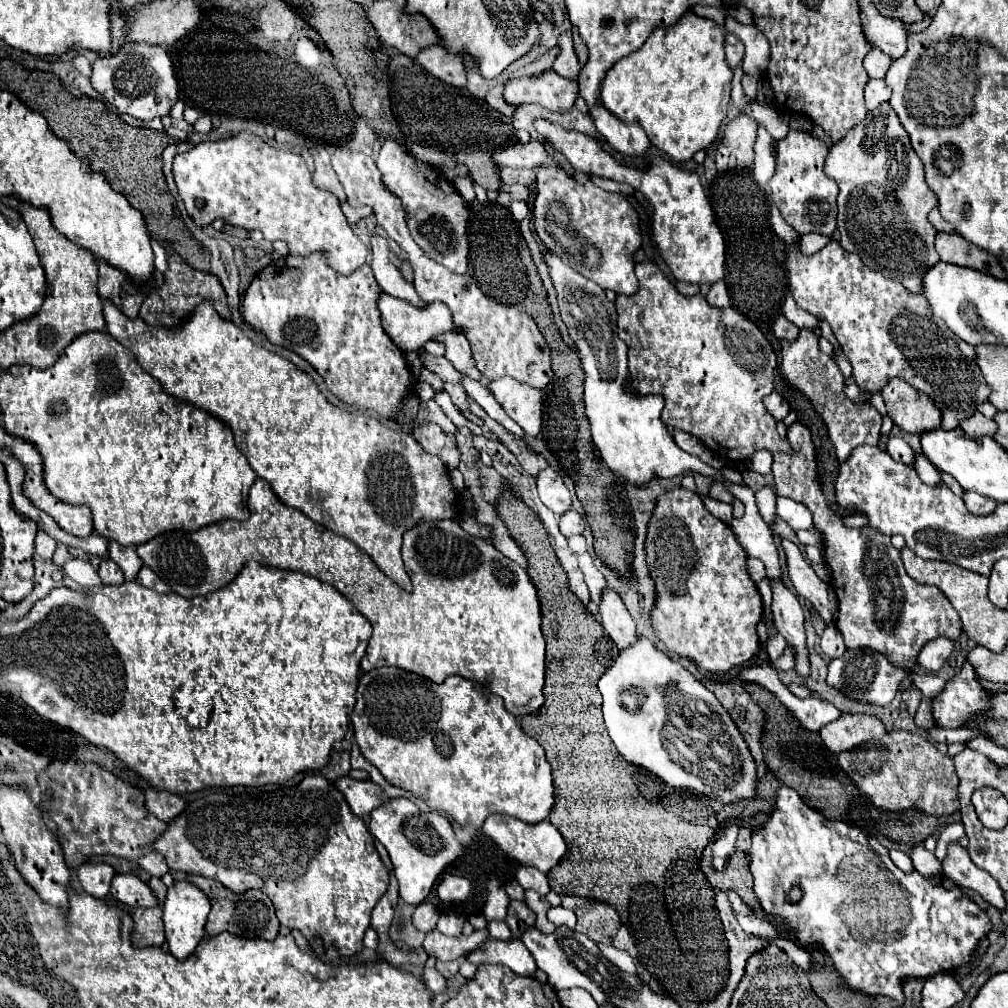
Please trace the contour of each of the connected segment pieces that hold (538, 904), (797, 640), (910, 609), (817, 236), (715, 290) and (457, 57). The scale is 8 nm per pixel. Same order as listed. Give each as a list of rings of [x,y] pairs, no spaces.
[[[525,891],[525,903],[535,911],[535,927],[541,929],[543,933],[551,933],[553,927],[555,927],[555,925],[547,919],[547,911],[551,909],[551,903],[549,903],[543,895],[539,895],[539,893],[535,893],[535,891]]]
[[[769,579],[771,591],[773,591],[773,623],[777,631],[787,639],[789,645],[795,647],[797,659],[795,667],[801,677],[809,675],[809,661],[807,661],[807,649],[805,649],[805,629],[803,629],[803,607],[797,599],[797,595],[787,589],[781,581]]]
[[[795,421],[789,425],[787,439],[793,445],[793,453],[773,455],[775,489],[779,495],[807,505],[807,509],[813,513],[815,529],[823,533],[825,565],[833,575],[829,585],[835,589],[839,603],[837,629],[845,639],[845,647],[869,647],[887,655],[893,665],[913,669],[913,661],[927,641],[939,635],[959,639],[959,613],[953,609],[941,589],[933,585],[921,585],[907,575],[899,551],[891,545],[891,537],[879,529],[871,529],[869,525],[861,529],[849,529],[843,523],[845,517],[827,505],[827,499],[821,491],[814,444],[805,424]]]
[[[809,233],[809,235],[803,235],[803,245],[801,249],[805,249],[805,253],[815,253],[815,249],[821,249],[825,243],[829,243],[833,237],[829,235],[821,235],[821,233]]]
[[[717,281],[717,283],[711,285],[709,295],[707,295],[707,301],[713,307],[729,307],[729,295],[727,295],[727,287],[725,287],[723,281]]]
[[[431,45],[429,49],[421,51],[417,57],[417,63],[433,73],[433,77],[453,85],[453,87],[465,87],[467,85],[467,71],[463,65],[461,53],[451,53],[443,45]]]

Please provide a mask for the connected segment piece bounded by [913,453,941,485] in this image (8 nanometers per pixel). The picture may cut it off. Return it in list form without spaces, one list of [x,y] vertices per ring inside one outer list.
[[[915,453],[913,469],[917,471],[917,475],[919,475],[921,479],[925,479],[925,483],[929,483],[929,485],[941,483],[941,477],[939,477],[937,469],[935,469],[929,461],[925,461],[925,455],[923,455],[923,453]]]

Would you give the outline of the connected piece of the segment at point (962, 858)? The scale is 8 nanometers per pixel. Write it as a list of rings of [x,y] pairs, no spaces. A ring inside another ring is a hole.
[[[957,841],[947,845],[947,855],[943,859],[943,873],[955,885],[977,891],[989,905],[993,905],[997,909],[1005,907],[1003,891],[1001,891],[999,883],[989,873],[985,873],[983,869],[973,865],[969,851],[965,847],[961,847]]]

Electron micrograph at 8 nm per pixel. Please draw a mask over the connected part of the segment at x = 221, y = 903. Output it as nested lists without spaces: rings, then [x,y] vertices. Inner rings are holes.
[[[189,875],[187,881],[191,881],[193,885],[197,885],[199,889],[205,891],[205,895],[211,901],[211,913],[205,925],[207,935],[219,935],[223,931],[229,931],[233,935],[239,937],[247,937],[247,939],[275,939],[279,935],[279,921],[275,917],[275,907],[271,903],[269,897],[265,897],[261,891],[245,891],[245,893],[233,893],[229,889],[225,889],[223,885],[219,885],[213,879],[201,877],[201,875]]]

